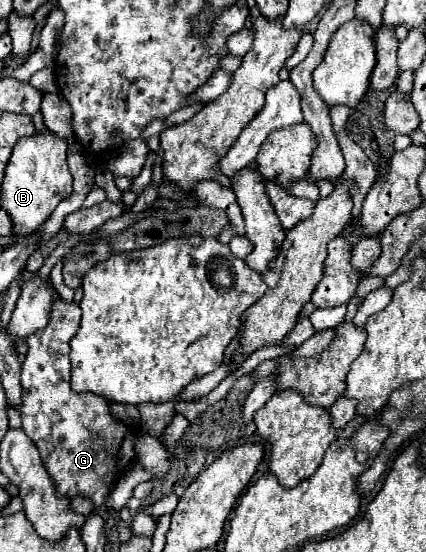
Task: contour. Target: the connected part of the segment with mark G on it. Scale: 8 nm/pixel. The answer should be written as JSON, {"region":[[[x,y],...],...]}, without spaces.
{"region":[[[58,299],[54,303],[54,311],[46,329],[36,331],[28,337],[28,355],[22,363],[22,407],[18,409],[22,415],[24,433],[36,443],[42,463],[48,469],[50,477],[56,483],[60,495],[76,497],[84,495],[94,501],[96,507],[102,507],[104,499],[112,493],[116,481],[122,477],[126,467],[134,461],[134,429],[116,421],[110,415],[108,401],[94,393],[76,393],[70,387],[70,339],[76,335],[80,327],[80,307],[76,303],[64,303]]]}

